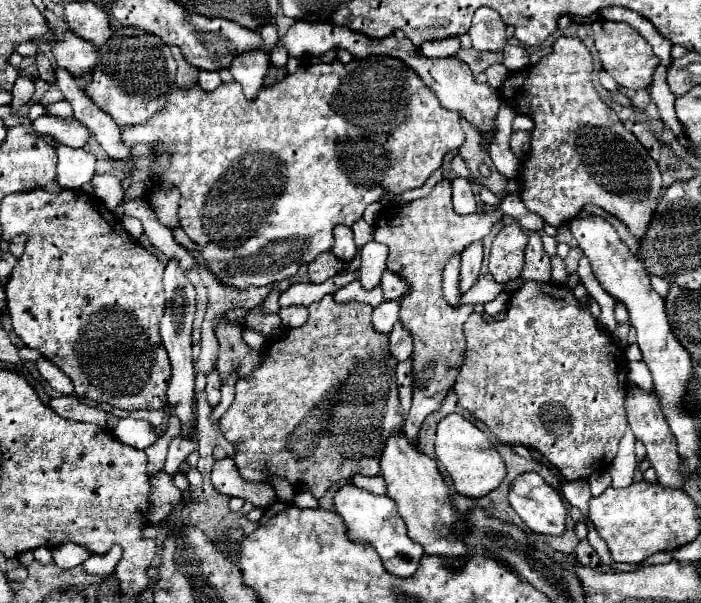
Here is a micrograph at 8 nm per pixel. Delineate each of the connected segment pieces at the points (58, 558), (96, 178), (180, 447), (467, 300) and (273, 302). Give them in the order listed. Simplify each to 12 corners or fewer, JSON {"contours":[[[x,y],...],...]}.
{"contours":[[[74,542],[52,548],[56,566],[64,570],[84,564],[92,554]],[[94,174],[90,186],[108,210],[124,200],[122,182]],[[174,438],[168,448],[164,470],[179,472],[190,452],[198,449],[192,439]],[[490,274],[468,290],[464,304],[486,304],[494,300],[502,286]],[[272,290],[262,304],[264,314],[278,314],[278,292]]]}

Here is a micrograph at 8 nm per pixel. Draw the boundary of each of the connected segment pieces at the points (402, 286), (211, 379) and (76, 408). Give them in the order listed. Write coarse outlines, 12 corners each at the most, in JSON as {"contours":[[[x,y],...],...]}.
{"contours":[[[384,272],[380,286],[386,300],[400,300],[410,290],[408,282]],[[216,368],[208,374],[208,404],[220,402],[220,374]],[[60,396],[50,408],[70,420],[100,424],[108,430],[106,412],[86,406],[76,396]]]}

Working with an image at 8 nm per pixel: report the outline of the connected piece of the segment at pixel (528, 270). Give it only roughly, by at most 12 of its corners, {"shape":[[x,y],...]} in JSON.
{"shape":[[532,234],[526,246],[526,280],[550,282],[550,258],[540,234]]}

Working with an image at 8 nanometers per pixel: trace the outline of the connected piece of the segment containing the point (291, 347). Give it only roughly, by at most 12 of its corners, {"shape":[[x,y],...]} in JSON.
{"shape":[[328,296],[220,418],[242,478],[322,498],[402,432],[372,306]]}

